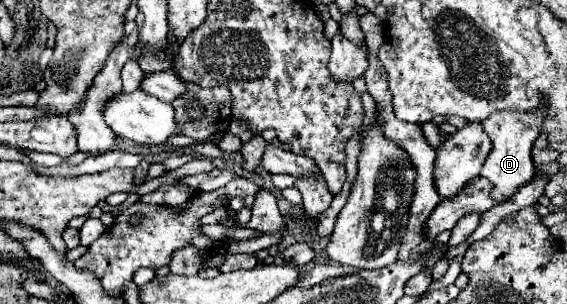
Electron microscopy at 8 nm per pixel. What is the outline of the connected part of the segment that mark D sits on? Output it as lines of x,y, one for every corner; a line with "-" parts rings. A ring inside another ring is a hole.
534,108
528,112
516,112
516,110
504,110
504,112
492,112
488,116
488,120
484,120
484,130
490,136
494,148
488,154
484,168
482,168
482,176
488,178
494,184
492,190
492,198
502,202
508,200
520,186
524,186
526,182
532,180
534,176
534,162
530,158
530,150
534,140
540,134
540,126
542,126
542,116
544,116
544,108

